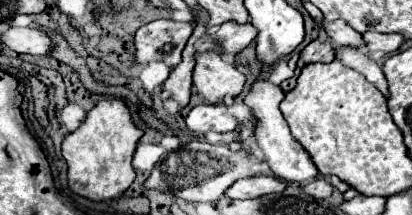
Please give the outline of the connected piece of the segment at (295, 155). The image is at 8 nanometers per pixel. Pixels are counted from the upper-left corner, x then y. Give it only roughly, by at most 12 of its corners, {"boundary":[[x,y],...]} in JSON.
{"boundary":[[266,80],[244,98],[272,174],[290,184],[318,176],[280,114],[284,92]]}

